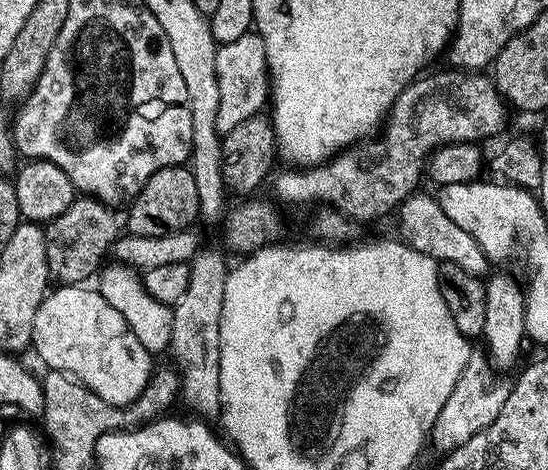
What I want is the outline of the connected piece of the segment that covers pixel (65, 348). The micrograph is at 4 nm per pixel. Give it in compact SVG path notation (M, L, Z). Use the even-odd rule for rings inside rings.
M59 285L48 290L37 309L33 351L43 358L44 368L68 371L97 393L97 397L127 409L151 381L153 355L131 332L125 317L105 301L101 292L89 288L87 285Z

